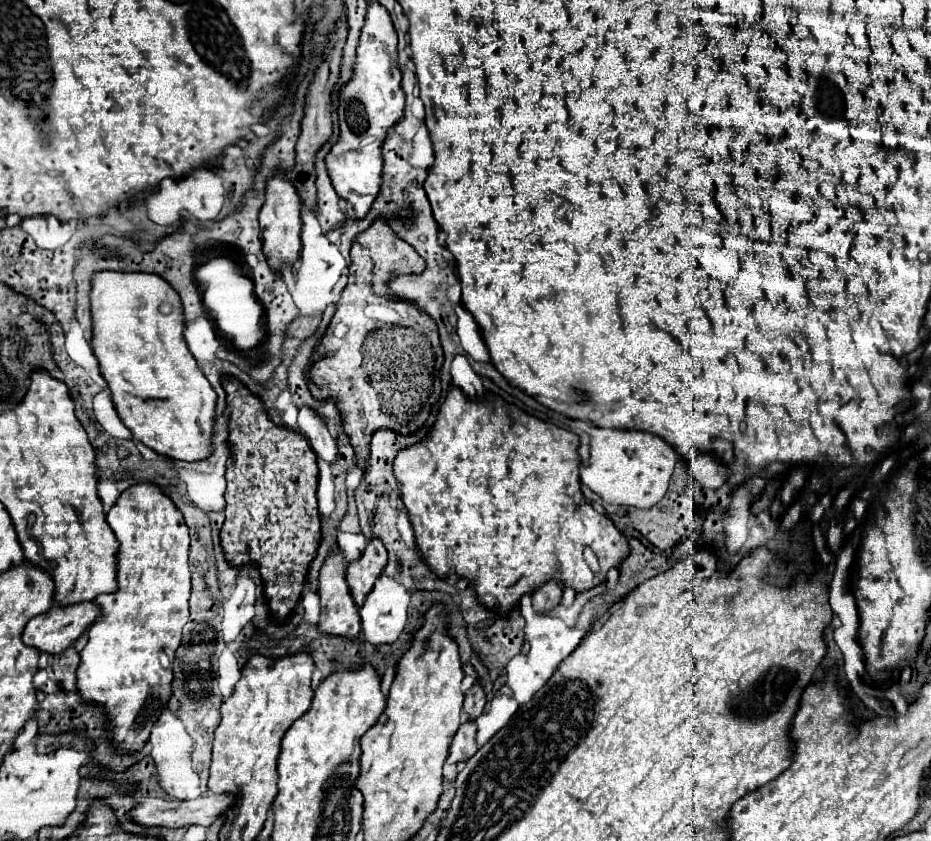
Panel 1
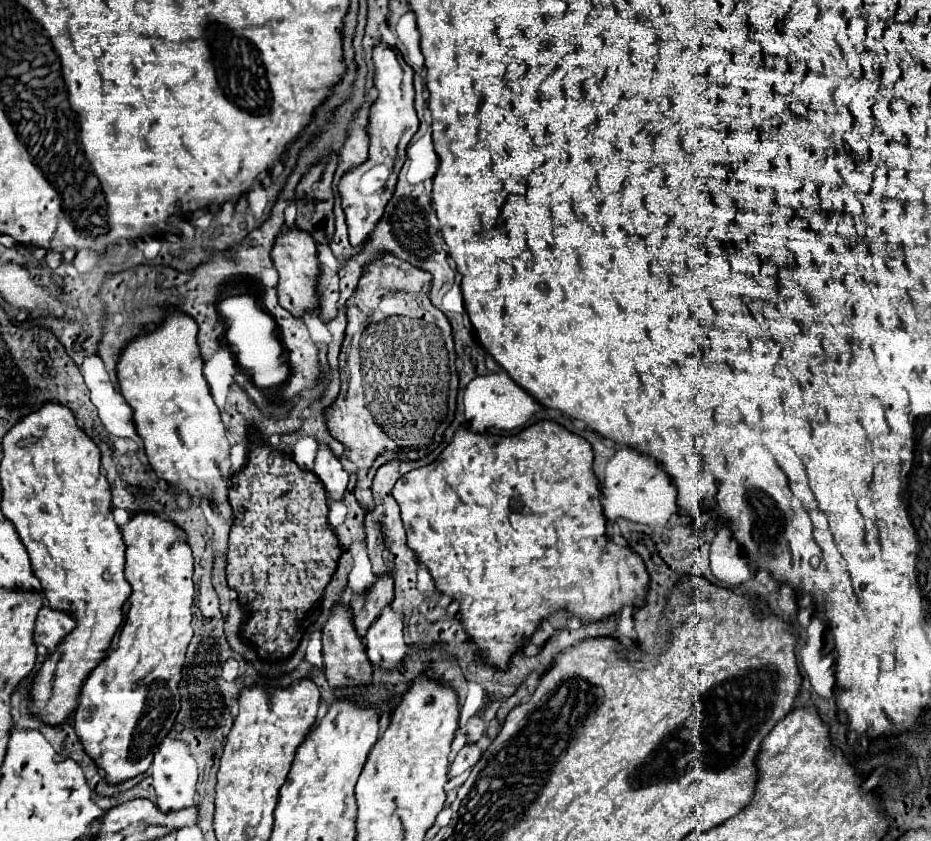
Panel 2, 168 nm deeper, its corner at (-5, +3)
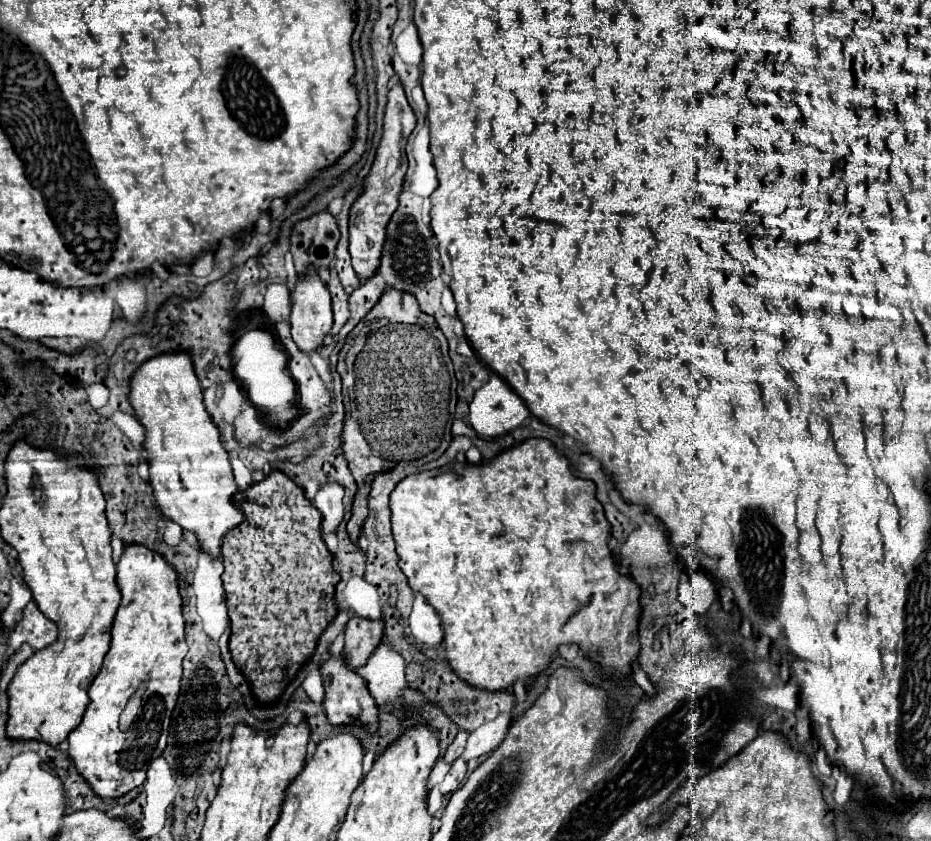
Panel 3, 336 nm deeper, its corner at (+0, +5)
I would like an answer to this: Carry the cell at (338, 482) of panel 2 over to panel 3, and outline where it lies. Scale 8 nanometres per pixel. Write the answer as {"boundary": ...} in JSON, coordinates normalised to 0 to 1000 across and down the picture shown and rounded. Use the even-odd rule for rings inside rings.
{"boundary":[[[349,573],[343,580],[336,599],[347,611],[347,635],[362,630],[362,625],[366,623],[368,611],[371,611],[371,606],[368,606],[368,578],[362,573]]]}

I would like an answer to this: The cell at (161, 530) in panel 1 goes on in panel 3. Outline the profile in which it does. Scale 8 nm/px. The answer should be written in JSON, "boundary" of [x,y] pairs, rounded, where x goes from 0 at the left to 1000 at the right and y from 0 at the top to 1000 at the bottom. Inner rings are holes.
{"boundary":[[[134,647],[132,659],[126,668],[126,694],[132,706],[128,728],[119,747],[119,771],[111,785],[104,806],[96,816],[96,839],[87,861],[74,873],[74,901],[78,901],[85,920],[98,932],[100,942],[108,949],[128,949],[154,932],[156,918],[169,899],[175,897],[179,885],[179,870],[184,859],[184,847],[194,818],[194,787],[201,778],[199,763],[199,737],[197,737],[197,711],[192,706],[192,683],[177,666],[175,659],[160,654],[154,647]],[[160,809],[154,825],[149,849],[145,859],[136,866],[128,866],[128,849],[132,847],[139,828]]]}

